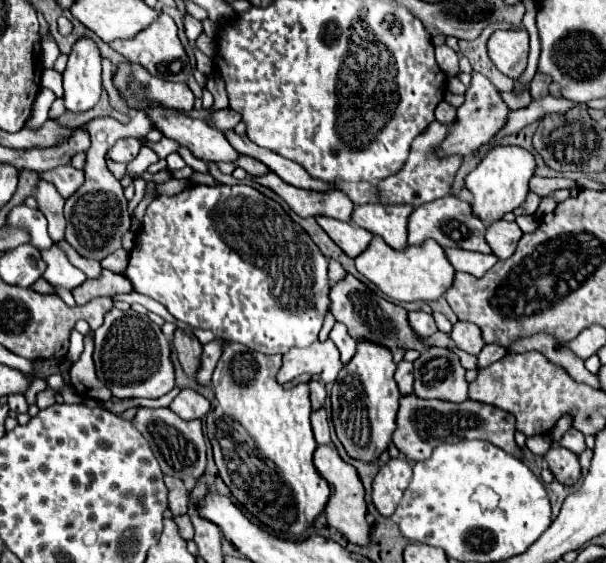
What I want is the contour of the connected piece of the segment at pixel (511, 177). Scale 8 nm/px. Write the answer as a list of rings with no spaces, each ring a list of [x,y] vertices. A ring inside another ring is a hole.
[[[499,145],[493,147],[487,157],[467,175],[465,187],[473,193],[473,213],[481,217],[483,221],[497,221],[507,211],[513,211],[519,207],[527,193],[529,193],[529,181],[535,175],[535,157],[525,147],[517,145]]]

